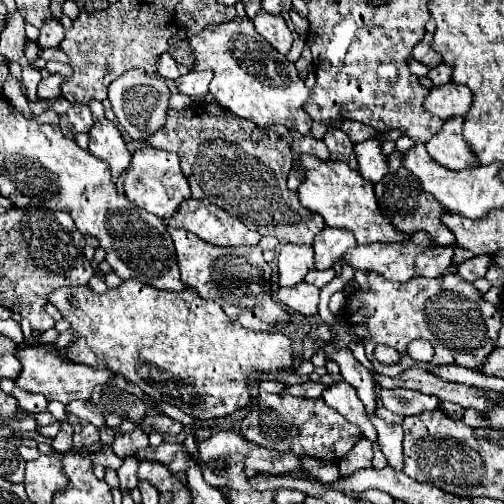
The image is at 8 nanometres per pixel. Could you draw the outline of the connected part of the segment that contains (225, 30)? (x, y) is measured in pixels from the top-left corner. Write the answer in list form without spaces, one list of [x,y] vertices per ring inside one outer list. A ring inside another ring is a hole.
[[[234,18],[226,24],[206,26],[190,40],[190,46],[194,48],[196,56],[194,70],[214,72],[210,94],[220,106],[228,108],[240,118],[252,120],[260,128],[282,124],[302,136],[310,132],[312,118],[308,118],[308,114],[304,112],[310,90],[298,76],[294,62],[288,62],[284,54],[268,46],[268,42],[264,42],[264,38],[256,34],[248,18]]]

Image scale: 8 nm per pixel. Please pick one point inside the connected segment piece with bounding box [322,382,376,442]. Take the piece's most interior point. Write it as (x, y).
(342, 396)

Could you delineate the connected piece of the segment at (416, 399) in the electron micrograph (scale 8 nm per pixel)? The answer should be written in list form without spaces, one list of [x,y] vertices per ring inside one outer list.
[[[394,388],[394,390],[380,390],[380,402],[388,410],[404,416],[414,416],[422,414],[426,410],[436,410],[438,408],[438,398],[430,394],[422,394],[416,390],[406,390],[406,388]]]

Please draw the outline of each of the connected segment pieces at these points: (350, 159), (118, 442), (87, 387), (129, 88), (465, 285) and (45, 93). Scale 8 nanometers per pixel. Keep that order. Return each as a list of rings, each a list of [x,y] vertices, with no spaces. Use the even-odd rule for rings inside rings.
[[[338,128],[328,130],[328,134],[324,136],[324,144],[330,150],[330,158],[336,162],[346,162],[352,170],[358,170],[358,162],[356,162],[356,154],[354,154],[354,144],[352,140]]]
[[[138,426],[134,428],[134,432],[118,432],[116,434],[116,440],[114,440],[114,454],[120,456],[120,458],[126,458],[126,456],[132,456],[136,454],[136,450],[140,448],[146,448],[148,446],[148,434],[144,434]]]
[[[34,344],[34,346],[20,348],[16,352],[16,358],[22,364],[22,374],[16,380],[16,386],[24,388],[26,392],[44,394],[48,400],[58,400],[62,404],[68,404],[76,398],[90,400],[94,386],[108,384],[114,378],[110,374],[110,370],[92,370],[88,366],[80,366],[80,364],[70,362],[66,358],[66,354],[60,348],[56,348],[56,344]]]
[[[128,70],[120,78],[116,78],[110,86],[108,100],[112,104],[112,110],[116,112],[116,118],[120,126],[128,132],[132,140],[146,140],[156,130],[166,126],[166,114],[168,114],[168,100],[172,96],[170,86],[160,74],[148,74],[144,70]]]
[[[366,272],[368,290],[356,288],[348,294],[344,320],[350,326],[364,324],[370,338],[364,342],[366,356],[374,364],[380,374],[398,376],[402,374],[402,366],[384,366],[374,358],[374,344],[386,344],[396,348],[402,354],[402,364],[414,364],[424,370],[434,370],[436,366],[464,366],[472,370],[480,370],[488,360],[490,352],[496,348],[498,332],[502,328],[500,308],[486,302],[482,292],[474,288],[472,282],[466,282],[460,274],[448,272],[438,278],[410,278],[408,282],[392,282],[382,278],[376,272]],[[416,340],[428,340],[436,354],[432,362],[414,362],[406,354],[406,346]]]
[[[50,74],[48,78],[42,78],[42,82],[38,84],[38,98],[58,98],[60,96],[60,82],[64,82],[64,76],[60,74]]]

